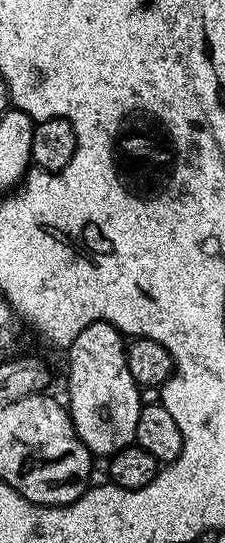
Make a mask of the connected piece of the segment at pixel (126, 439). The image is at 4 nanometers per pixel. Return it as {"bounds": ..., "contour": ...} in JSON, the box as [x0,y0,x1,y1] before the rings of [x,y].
{"bounds":[67,321,140,459],"contour":[[[96,321],[67,347],[69,353],[69,401],[67,408],[79,439],[98,458],[108,459],[135,442],[135,423],[139,423],[140,388],[127,371],[127,341],[111,323]]]}

